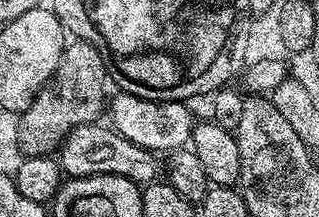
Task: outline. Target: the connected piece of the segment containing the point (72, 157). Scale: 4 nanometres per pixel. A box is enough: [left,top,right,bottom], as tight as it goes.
[58,122,162,186]

